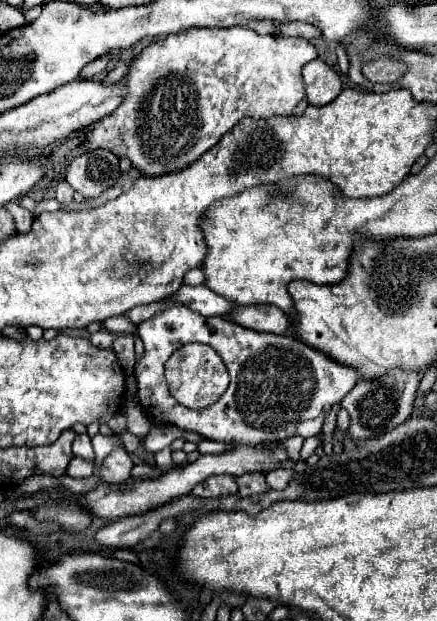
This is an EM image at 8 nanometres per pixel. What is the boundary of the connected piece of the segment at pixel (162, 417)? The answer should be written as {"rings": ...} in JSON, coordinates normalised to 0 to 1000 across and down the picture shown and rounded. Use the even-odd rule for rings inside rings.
{"rings":[[[394,490],[362,509],[325,519],[316,525],[316,541],[330,551],[330,573],[307,593],[320,651],[352,680],[398,683],[494,712],[595,715],[654,709],[664,702],[719,702],[737,692],[760,654],[778,651],[819,615],[819,599],[810,599],[810,593],[787,593],[682,544],[586,535],[499,509],[471,512],[421,496],[421,490]],[[430,551],[462,551],[490,560],[526,602],[522,628],[476,660],[435,660],[407,651],[384,631],[375,586],[398,564]]]}

